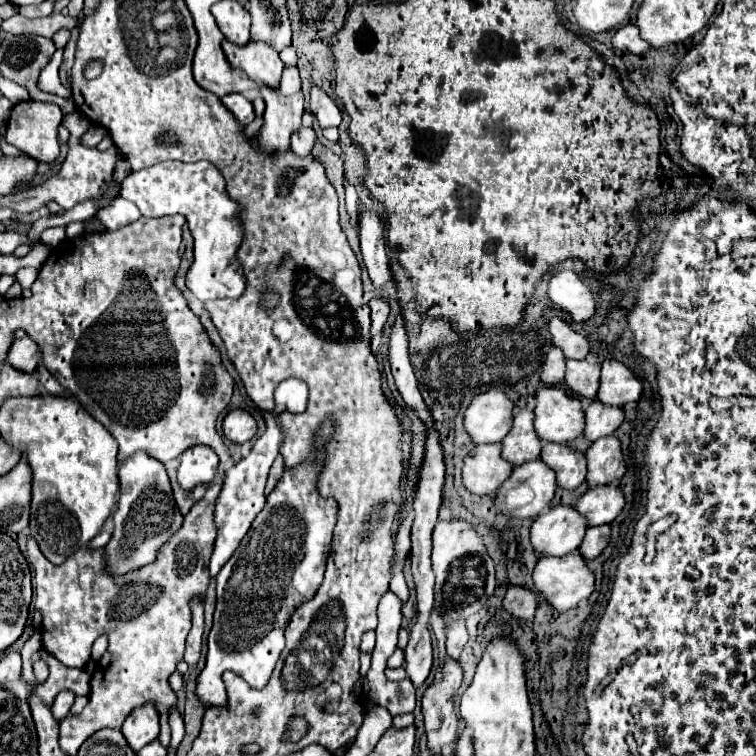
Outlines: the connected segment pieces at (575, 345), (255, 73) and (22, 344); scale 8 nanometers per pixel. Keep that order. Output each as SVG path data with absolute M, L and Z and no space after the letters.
M553 317L549 321L549 331L553 335L553 345L563 349L567 359L585 359L589 353L589 343L587 339L573 331L569 323L563 317Z
M227 39L221 41L227 61L235 69L243 69L259 85L271 85L279 89L283 61L277 51L265 41L249 41L247 45L235 45Z
M23 337L23 339L15 339L15 343L9 349L7 361L25 373L35 373L37 367L41 365L41 347L31 339L31 337Z

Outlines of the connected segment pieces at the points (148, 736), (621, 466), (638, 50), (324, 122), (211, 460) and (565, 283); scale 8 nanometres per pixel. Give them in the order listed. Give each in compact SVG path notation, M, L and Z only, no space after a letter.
M143 705L143 709L135 709L131 717L125 719L121 733L127 739L129 747L139 753L147 743L155 741L159 735L159 721L155 709L151 705Z
M615 435L597 439L585 455L589 463L587 481L591 483L597 485L619 483L627 471L623 451L621 451L621 441Z
M625 25L617 29L613 35L613 47L635 53L635 55L641 55L651 49L651 45L639 37L639 29L635 25Z
M317 85L311 89L311 113L317 117L319 125L325 127L339 127L341 123L341 111L335 105L335 101Z
M201 445L191 447L179 459L181 465L177 471L177 479L185 491L191 491L197 485L205 485L213 481L217 473L219 457L211 447L201 447Z
M561 271L551 279L549 299L565 309L577 323L595 315L595 297L575 271Z

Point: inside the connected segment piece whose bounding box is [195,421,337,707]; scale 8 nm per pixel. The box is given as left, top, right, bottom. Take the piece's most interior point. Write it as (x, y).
(280, 563)

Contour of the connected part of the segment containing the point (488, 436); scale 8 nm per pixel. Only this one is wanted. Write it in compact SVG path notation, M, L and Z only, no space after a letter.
M501 389L477 395L465 411L465 429L475 443L499 443L513 425L513 401Z

